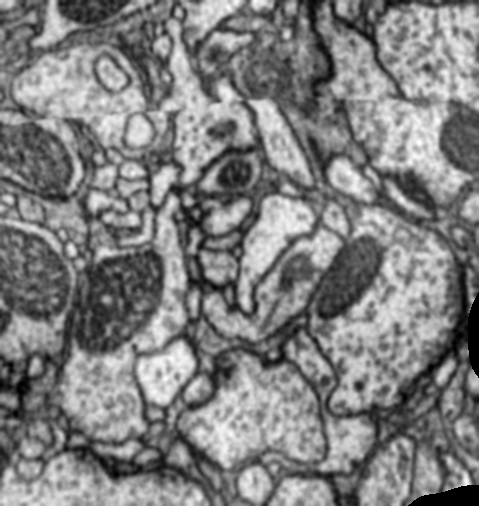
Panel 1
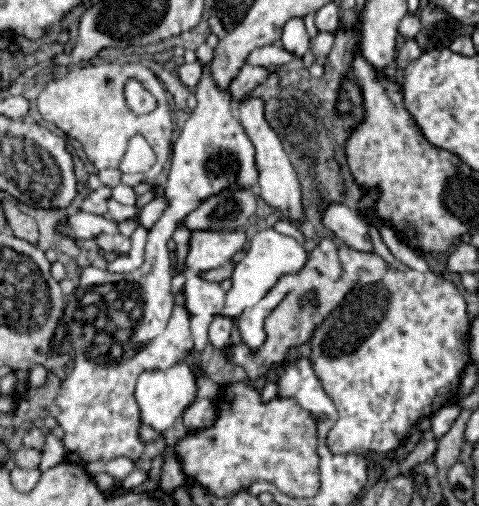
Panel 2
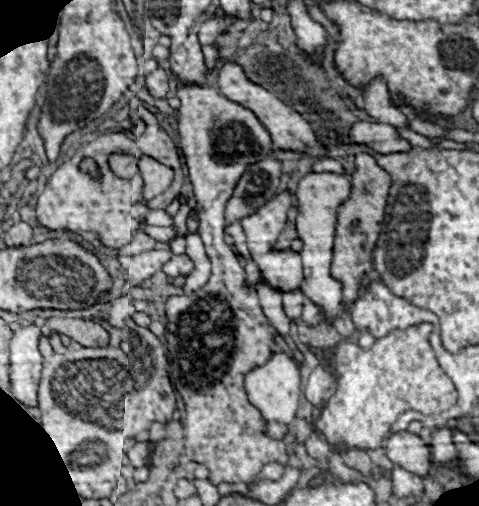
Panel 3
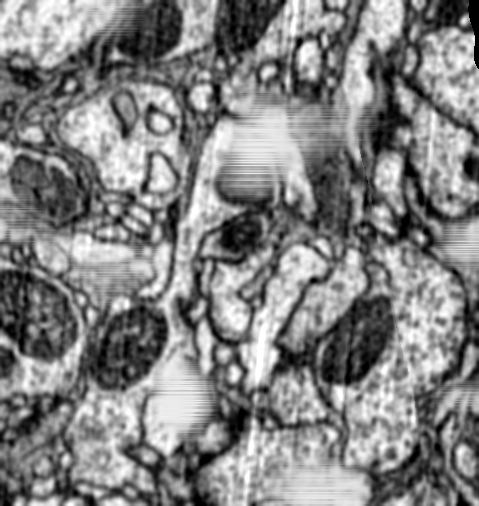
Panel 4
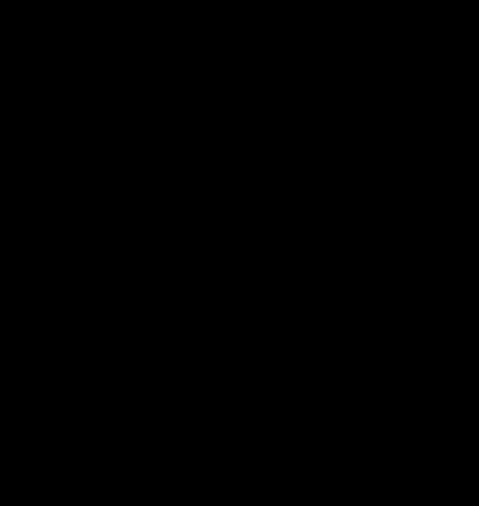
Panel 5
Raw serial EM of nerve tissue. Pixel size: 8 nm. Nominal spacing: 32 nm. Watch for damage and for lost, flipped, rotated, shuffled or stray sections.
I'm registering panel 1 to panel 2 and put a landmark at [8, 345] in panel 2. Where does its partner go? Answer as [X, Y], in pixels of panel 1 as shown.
[27, 330]

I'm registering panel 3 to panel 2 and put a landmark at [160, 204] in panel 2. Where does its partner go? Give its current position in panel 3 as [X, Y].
[197, 208]

